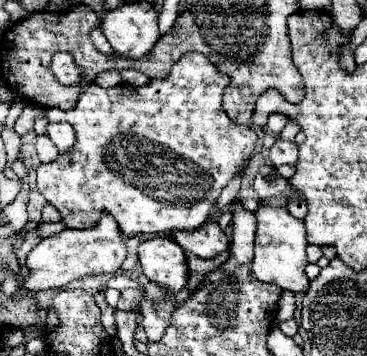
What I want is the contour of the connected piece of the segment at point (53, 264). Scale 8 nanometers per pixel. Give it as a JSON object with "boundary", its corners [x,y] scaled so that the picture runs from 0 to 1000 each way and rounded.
{"boundary":[[[286,601],[248,646],[172,646],[139,669],[112,674],[74,719],[79,770],[63,781],[68,820],[166,815],[188,792],[243,770],[308,770],[330,753],[346,713],[346,663],[324,646],[313,618]]]}

